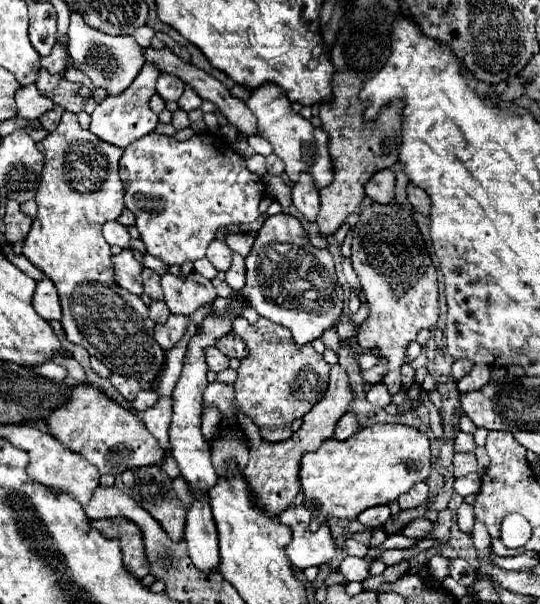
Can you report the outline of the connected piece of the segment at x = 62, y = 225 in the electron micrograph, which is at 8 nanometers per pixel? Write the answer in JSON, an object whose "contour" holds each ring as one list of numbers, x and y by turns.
{"contour":[[69,111,63,113,57,129,37,143,37,149,45,155,45,167,43,179,37,189,39,209,25,239,23,255,37,269,41,269,57,287,63,309,61,325,71,343,85,347,91,355,95,355,115,373,131,375,133,371,133,377,137,381,155,381,165,363,165,351,153,339,155,323,147,317,147,305,141,301,141,297,121,289,115,283,109,243,105,243,101,235,103,223,117,219,125,209,123,183,119,179,119,159,123,155,123,149,111,147,109,143,97,139,91,131,81,129,77,115]]}

